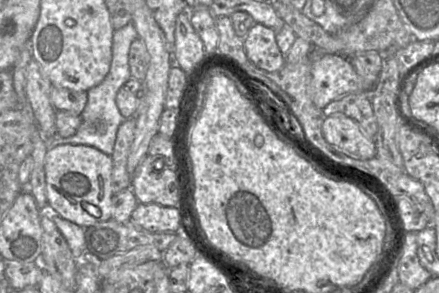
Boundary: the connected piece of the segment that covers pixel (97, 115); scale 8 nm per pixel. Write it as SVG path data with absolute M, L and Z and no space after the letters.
M132 22L115 30L112 43L112 61L108 74L98 85L87 91L88 99L80 113L81 124L74 135L46 140L47 150L61 144L92 146L105 154L111 155L120 124L126 119L118 109L116 96L120 88L132 78L129 67L129 49L131 43L138 39L138 33Z

